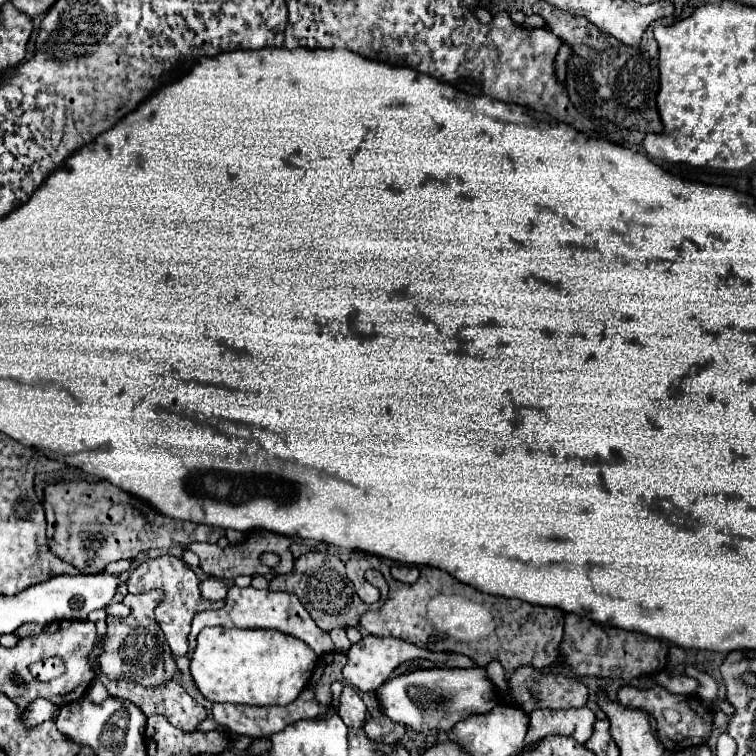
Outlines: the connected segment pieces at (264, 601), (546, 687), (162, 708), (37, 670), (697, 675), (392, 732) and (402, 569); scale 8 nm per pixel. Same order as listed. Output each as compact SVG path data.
M232 587L228 591L226 605L222 609L202 611L202 613L198 613L198 617L194 617L188 637L190 651L188 656L192 655L196 647L196 635L204 627L212 627L212 625L216 625L216 627L240 627L240 629L276 629L276 631L282 631L286 635L292 635L292 637L308 643L318 655L334 651L334 643L330 641L330 635L322 633L318 629L318 625L314 625L312 617L306 613L302 603L298 601L298 597L294 597L292 593L286 593L286 591L268 591L268 589L258 591L254 587L246 587L246 589Z
M520 667L512 679L508 681L512 687L512 695L514 695L514 705L520 707L526 713L532 713L534 709L570 709L570 707L584 707L586 699L588 699L588 689L582 681L578 679L564 679L560 675L560 681L556 679L556 675L550 673L550 683L548 683L548 675L542 673L540 669L534 667Z
M104 681L110 697L118 697L118 699L124 699L124 701L130 701L134 703L136 707L142 709L142 713L146 717L152 717L152 715L164 715L174 727L182 729L184 733L194 733L198 729L198 725L210 715L206 707L198 705L176 681L168 681L168 683L162 683L158 687L142 687L138 683L132 683L132 681Z
M58 657L34 663L29 669L34 679L42 682L56 678L65 672L65 666Z
M687 665L684 673L698 681L699 689L697 690L697 695L700 699L710 703L716 698L718 685L716 685L716 681L714 681L712 676L706 672L701 672L695 665Z
M376 693L364 695L364 701L366 701L368 713L370 713L370 717L366 717L366 721L364 721L364 733L366 733L370 739L374 739L374 741L398 743L400 737L404 735L404 725L390 721L390 719L380 711Z
M394 565L392 567L392 577L396 581L402 581L406 585L414 583L418 579L418 567L408 567L408 565Z

